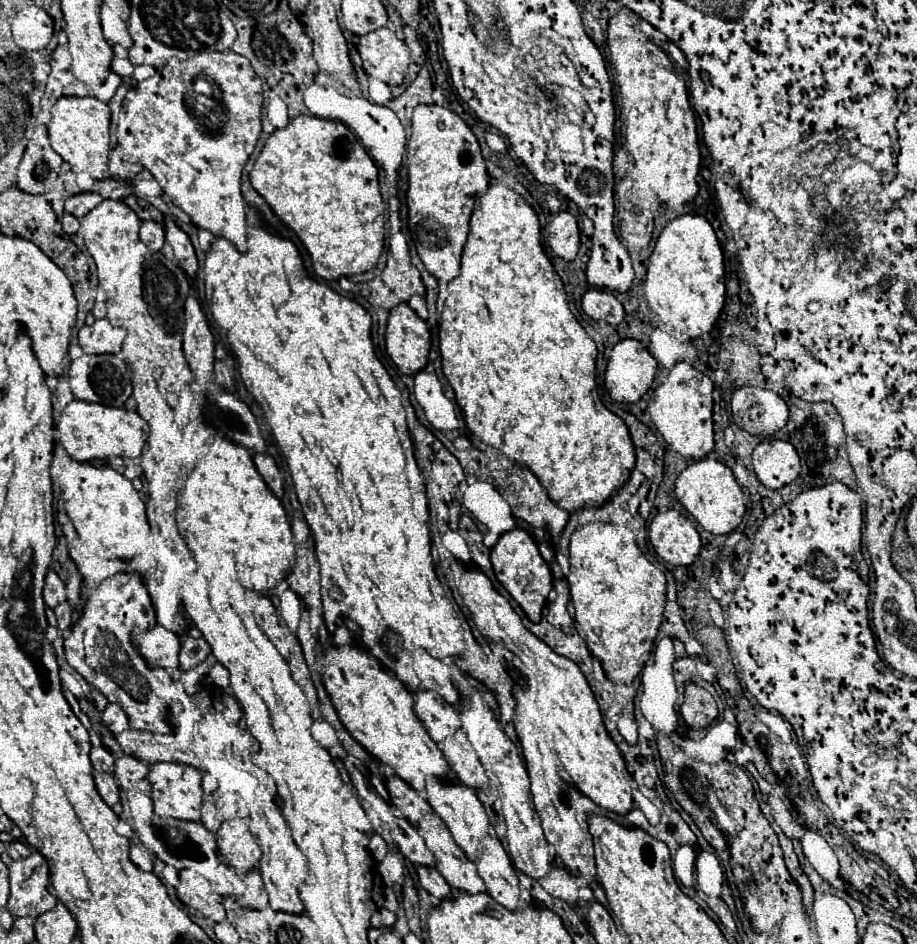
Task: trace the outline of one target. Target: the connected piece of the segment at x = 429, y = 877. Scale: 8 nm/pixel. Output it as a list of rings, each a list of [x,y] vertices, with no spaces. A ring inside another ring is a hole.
[[[419,868],[419,882],[431,896],[435,896],[439,900],[453,898],[453,890],[449,888],[447,880],[433,868]]]

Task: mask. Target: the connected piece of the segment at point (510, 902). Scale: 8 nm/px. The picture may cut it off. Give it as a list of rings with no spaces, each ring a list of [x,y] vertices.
[[[487,844],[481,858],[477,860],[479,876],[487,884],[489,896],[505,906],[509,912],[519,912],[521,886],[517,870],[501,844]]]

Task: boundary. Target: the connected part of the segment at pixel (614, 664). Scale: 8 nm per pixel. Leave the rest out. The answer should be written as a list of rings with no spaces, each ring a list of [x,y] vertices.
[[[597,520],[589,524],[579,524],[571,536],[567,584],[577,612],[575,618],[581,624],[585,636],[589,638],[593,654],[599,658],[599,662],[613,680],[621,678],[631,682],[645,666],[653,648],[653,640],[657,636],[657,626],[661,622],[665,602],[663,572],[645,558],[645,554],[635,542],[631,528],[609,520]]]

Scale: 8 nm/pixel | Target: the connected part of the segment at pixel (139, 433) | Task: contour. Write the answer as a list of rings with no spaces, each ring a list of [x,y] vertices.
[[[75,400],[69,404],[59,420],[59,442],[63,452],[77,462],[97,462],[109,458],[137,460],[147,448],[149,426],[147,422],[131,410],[109,408],[103,404],[89,404]]]

